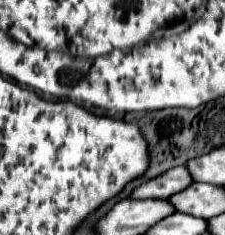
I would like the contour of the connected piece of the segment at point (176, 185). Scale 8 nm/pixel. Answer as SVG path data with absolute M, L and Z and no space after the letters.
M178 166L174 170L168 170L166 174L148 180L146 184L142 184L140 188L136 188L132 192L130 198L142 200L142 198L170 198L172 194L178 194L182 190L186 190L194 180L190 178L190 172L186 170L186 166Z

